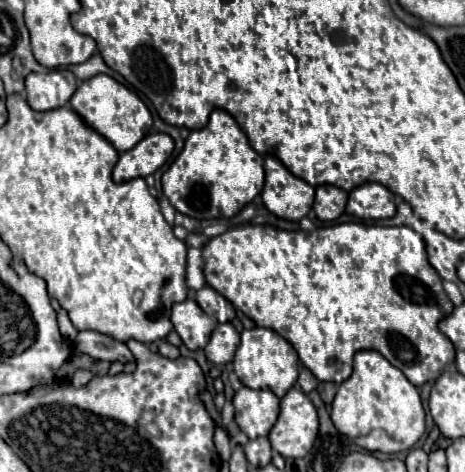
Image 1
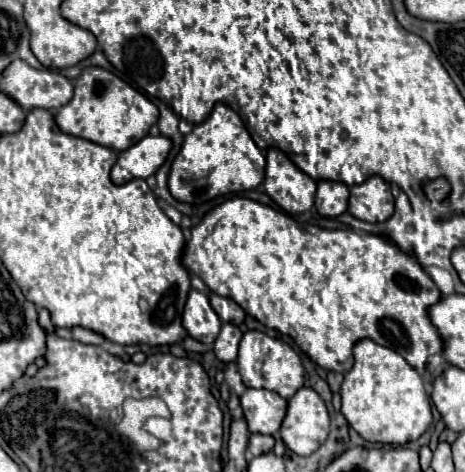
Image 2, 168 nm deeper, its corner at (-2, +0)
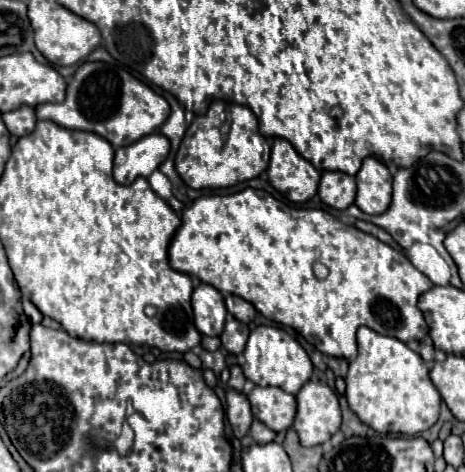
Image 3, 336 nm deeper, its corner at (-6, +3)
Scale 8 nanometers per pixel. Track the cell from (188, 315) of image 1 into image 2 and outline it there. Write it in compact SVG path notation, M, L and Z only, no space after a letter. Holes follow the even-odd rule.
M199 291L189 293L189 299L187 299L185 311L183 311L183 327L189 333L189 337L197 339L207 349L213 347L213 341L221 329L221 319L211 309L207 295L203 295Z

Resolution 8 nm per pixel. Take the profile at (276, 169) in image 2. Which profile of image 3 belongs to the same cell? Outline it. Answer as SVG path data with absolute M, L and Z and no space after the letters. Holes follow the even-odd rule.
M275 138L269 168L271 186L291 202L307 202L317 194L321 174L285 138Z

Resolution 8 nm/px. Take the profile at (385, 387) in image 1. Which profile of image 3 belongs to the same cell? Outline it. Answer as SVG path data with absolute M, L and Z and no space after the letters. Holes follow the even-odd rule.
M361 326L357 330L357 344L359 344L359 354L349 362L349 372L345 376L347 384L347 402L351 410L365 422L367 426L375 428L381 434L393 432L393 434L405 434L405 436L415 436L419 432L429 430L441 412L441 396L433 382L429 380L429 368L423 362L423 358L413 352L407 344L403 344L397 338L377 334L375 330Z

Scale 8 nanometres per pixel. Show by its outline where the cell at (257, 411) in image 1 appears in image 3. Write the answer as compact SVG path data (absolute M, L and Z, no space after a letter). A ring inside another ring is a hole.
M255 386L247 398L251 402L253 416L267 424L271 430L287 430L293 424L297 412L297 402L293 394L287 394L281 388L273 386Z

